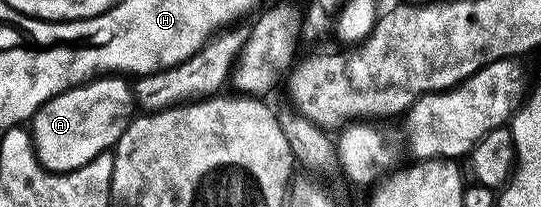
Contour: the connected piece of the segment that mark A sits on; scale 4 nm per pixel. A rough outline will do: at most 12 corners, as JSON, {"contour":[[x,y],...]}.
{"contour":[[124,78],[50,98],[30,121],[50,172],[115,149],[134,116]]}

